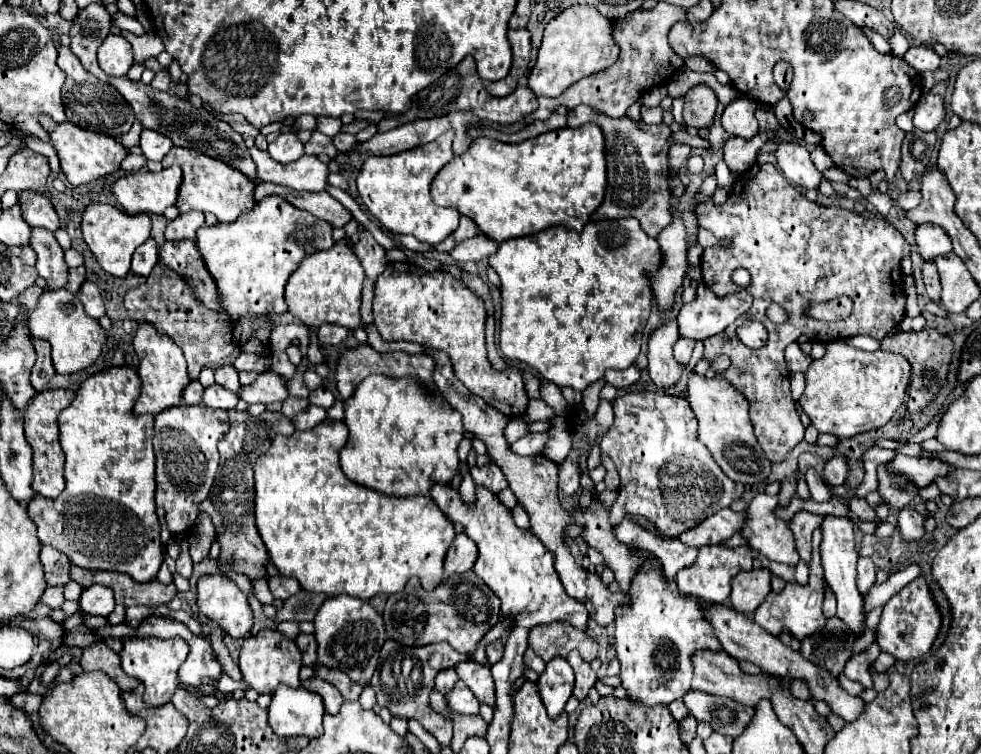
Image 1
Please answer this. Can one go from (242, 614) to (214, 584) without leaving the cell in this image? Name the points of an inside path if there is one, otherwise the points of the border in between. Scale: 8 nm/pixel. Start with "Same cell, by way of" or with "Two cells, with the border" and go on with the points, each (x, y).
Same cell, by way of (229, 597)

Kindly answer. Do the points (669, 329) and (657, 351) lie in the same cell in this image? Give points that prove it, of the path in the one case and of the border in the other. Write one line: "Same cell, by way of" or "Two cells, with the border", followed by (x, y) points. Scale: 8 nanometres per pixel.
Same cell, by way of (664, 340)

